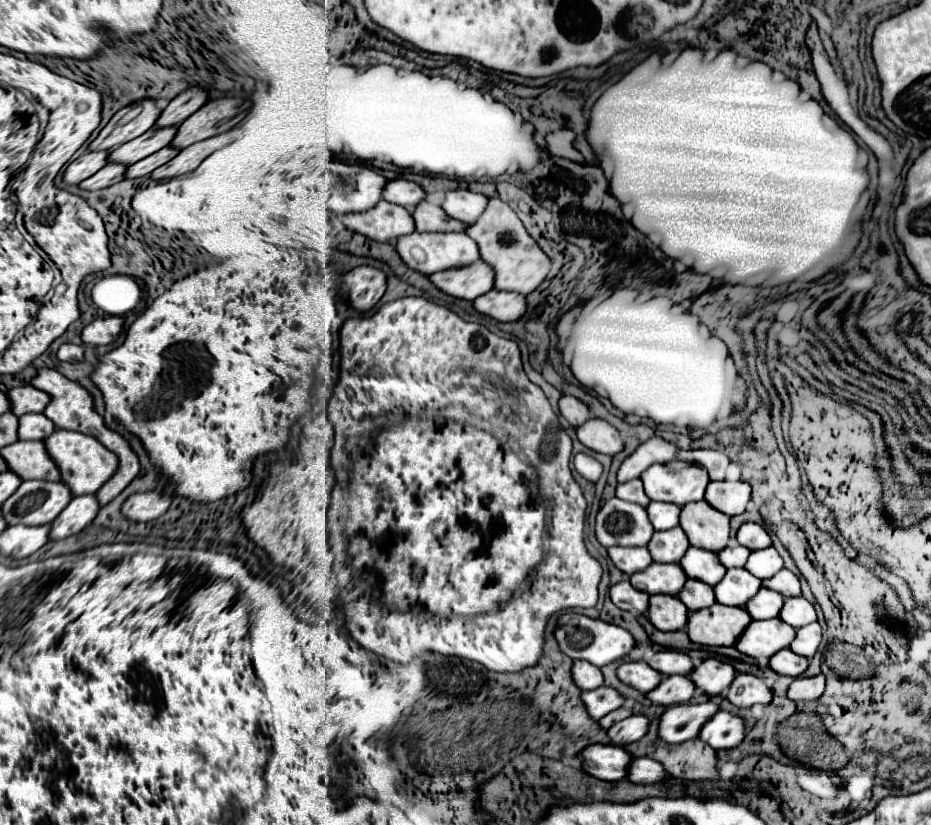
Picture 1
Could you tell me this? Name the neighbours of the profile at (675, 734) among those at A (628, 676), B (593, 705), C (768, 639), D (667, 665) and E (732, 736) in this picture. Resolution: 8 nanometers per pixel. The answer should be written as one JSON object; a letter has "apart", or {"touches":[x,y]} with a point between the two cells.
{"A":"apart","B":"apart","C":"apart","D":"apart","E":{"touches":[706,722]}}

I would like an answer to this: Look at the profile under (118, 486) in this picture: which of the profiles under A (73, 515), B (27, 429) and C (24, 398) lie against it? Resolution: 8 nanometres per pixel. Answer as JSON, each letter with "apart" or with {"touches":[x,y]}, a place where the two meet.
{"A":{"touches":[98,500]},"B":{"touches":[51,420]},"C":{"touches":[42,390]}}

